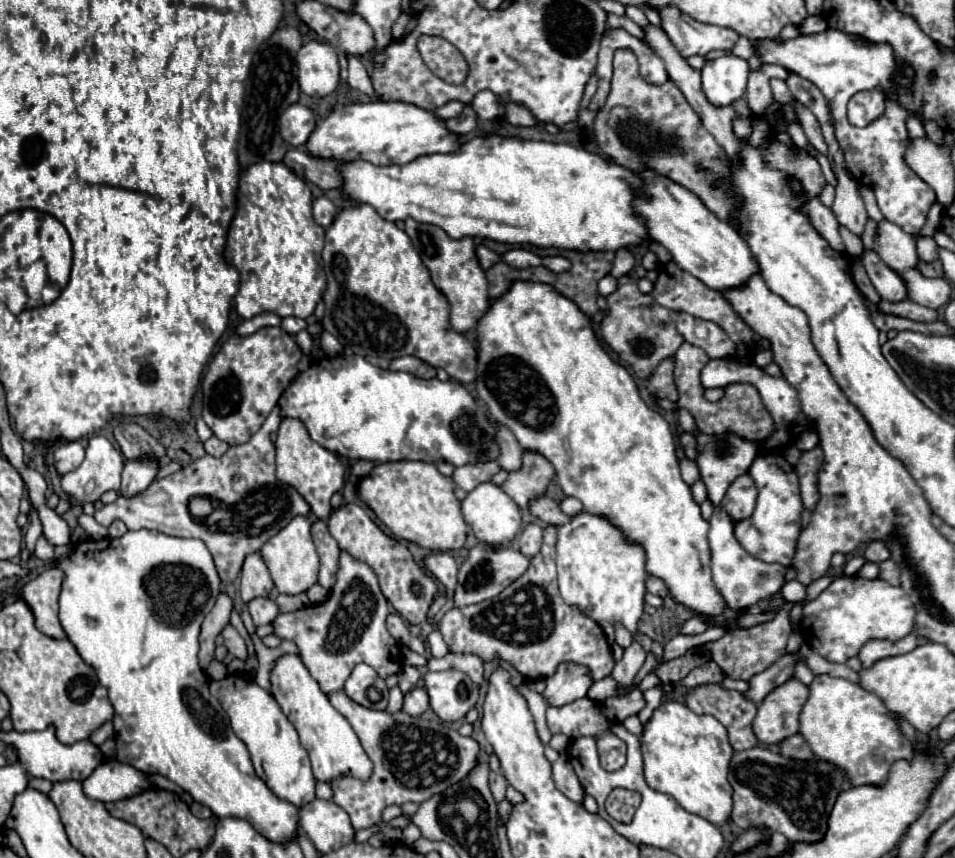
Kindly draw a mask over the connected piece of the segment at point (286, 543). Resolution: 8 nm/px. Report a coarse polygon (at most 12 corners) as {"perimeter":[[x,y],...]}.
{"perimeter":[[304,515],[280,529],[260,555],[280,593],[318,579],[318,553]]}

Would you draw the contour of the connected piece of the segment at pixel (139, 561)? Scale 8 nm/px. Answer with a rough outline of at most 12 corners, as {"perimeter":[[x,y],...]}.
{"perimeter":[[86,539],[60,625],[116,759],[294,839],[198,665],[204,541]]}

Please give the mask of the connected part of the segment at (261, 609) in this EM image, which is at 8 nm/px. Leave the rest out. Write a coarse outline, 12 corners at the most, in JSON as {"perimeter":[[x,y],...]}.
{"perimeter":[[270,597],[248,603],[256,627],[272,623],[280,607]]}

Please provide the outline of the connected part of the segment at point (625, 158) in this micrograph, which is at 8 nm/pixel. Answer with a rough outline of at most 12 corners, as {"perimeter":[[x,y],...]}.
{"perimeter":[[616,51],[594,121],[606,155],[654,169],[732,223],[724,149],[680,87]]}

